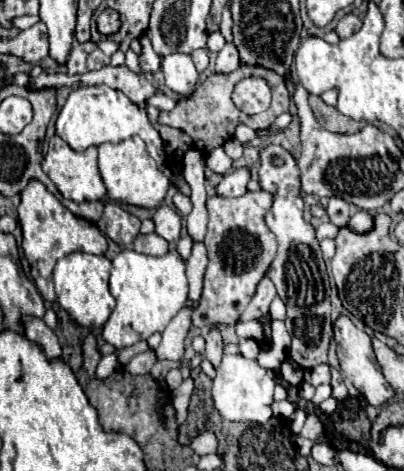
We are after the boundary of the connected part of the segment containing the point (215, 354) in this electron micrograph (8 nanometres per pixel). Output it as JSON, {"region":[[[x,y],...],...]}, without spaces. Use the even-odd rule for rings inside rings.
{"region":[[[212,326],[210,332],[206,334],[206,352],[204,352],[204,358],[208,358],[208,360],[214,364],[214,368],[220,366],[222,348],[224,348],[224,344],[222,344],[222,334],[220,334],[218,326]]]}

